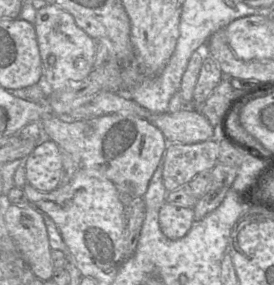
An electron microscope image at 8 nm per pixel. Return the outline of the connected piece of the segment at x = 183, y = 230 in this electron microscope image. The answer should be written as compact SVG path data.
M164 202L159 211L159 226L170 240L184 237L194 223L193 208Z

